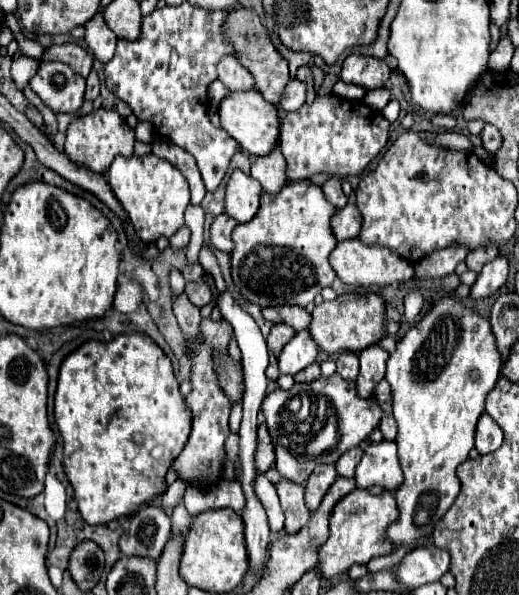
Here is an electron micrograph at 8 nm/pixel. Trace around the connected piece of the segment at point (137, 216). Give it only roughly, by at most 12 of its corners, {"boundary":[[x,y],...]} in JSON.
{"boundary":[[155,154],[105,176],[143,242],[183,226],[189,186]]}

